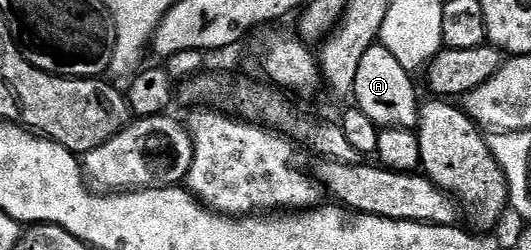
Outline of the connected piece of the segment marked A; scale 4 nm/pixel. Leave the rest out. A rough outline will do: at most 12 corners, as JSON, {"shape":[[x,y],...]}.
{"shape":[[385,43],[360,61],[352,100],[383,128],[417,129],[415,77]]}

